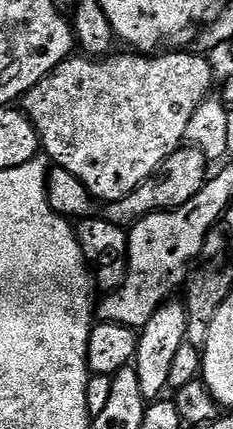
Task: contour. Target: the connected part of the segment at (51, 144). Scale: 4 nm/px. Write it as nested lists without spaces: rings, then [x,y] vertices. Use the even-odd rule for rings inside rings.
[[[171,49],[166,53],[151,54],[126,53],[127,55],[119,55],[120,53],[115,53],[102,61],[96,61],[91,57],[78,57],[79,59],[68,57],[61,65],[54,67],[40,83],[33,85],[33,89],[29,89],[21,100],[23,114],[29,117],[29,121],[39,134],[42,154],[54,166],[73,173],[73,177],[77,177],[77,181],[83,183],[84,192],[90,198],[92,195],[93,198],[100,199],[103,205],[110,205],[129,197],[129,193],[133,193],[133,189],[140,187],[174,151],[178,151],[180,147],[184,146],[186,129],[193,118],[193,113],[197,113],[198,107],[212,94],[211,82],[214,81],[215,75],[211,72],[210,61],[203,55],[194,55],[193,52],[187,50],[191,49]]]

